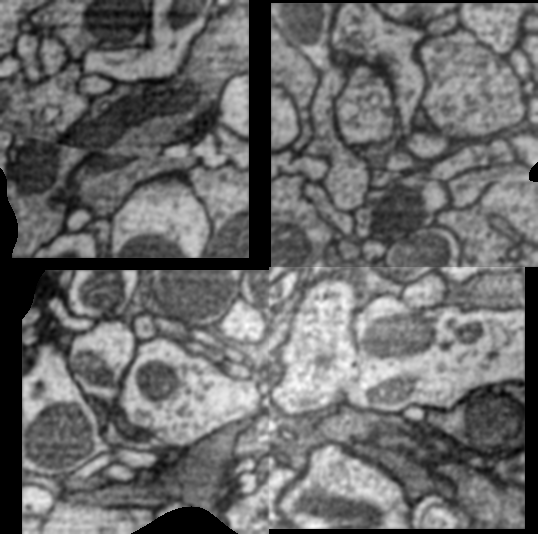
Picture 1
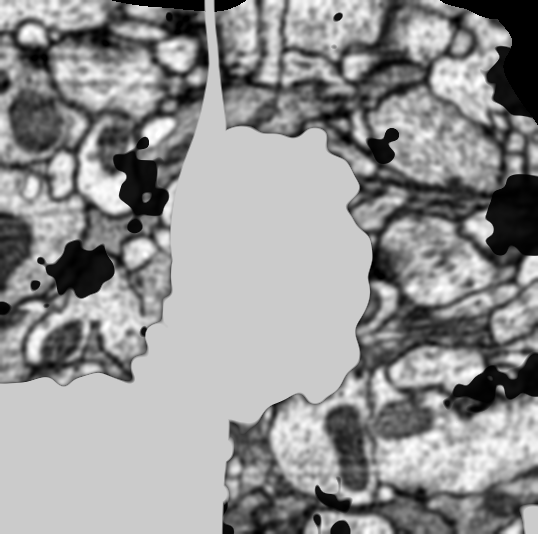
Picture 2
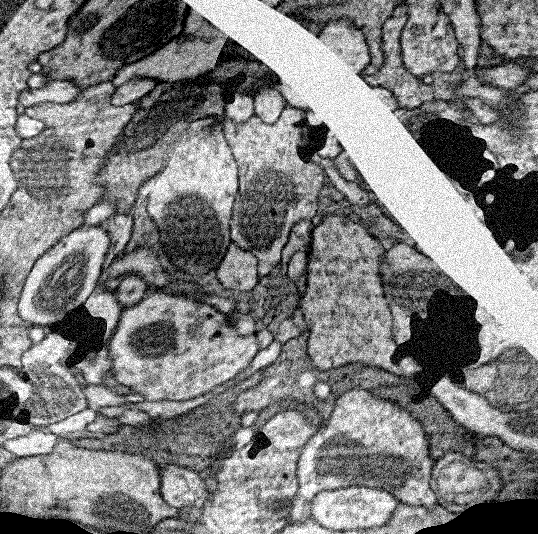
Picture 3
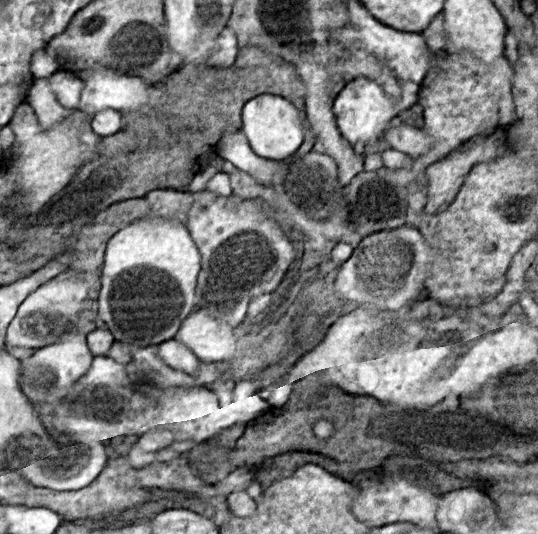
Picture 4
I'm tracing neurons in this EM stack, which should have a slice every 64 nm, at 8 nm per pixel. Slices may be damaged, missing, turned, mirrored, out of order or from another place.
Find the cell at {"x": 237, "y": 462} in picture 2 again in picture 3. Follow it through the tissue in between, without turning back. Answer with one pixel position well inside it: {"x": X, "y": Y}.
{"x": 245, "y": 325}

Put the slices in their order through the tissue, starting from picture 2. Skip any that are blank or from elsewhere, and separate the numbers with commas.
2, 3, 1, 4

